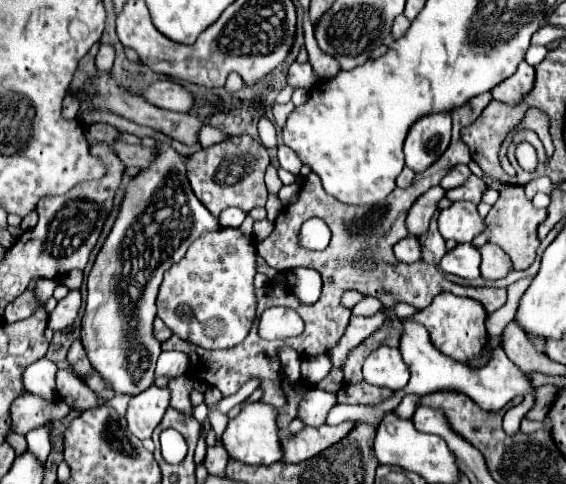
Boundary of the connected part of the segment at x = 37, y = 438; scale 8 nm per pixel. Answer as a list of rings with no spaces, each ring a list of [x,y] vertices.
[[[45,423],[45,427],[31,429],[25,437],[27,437],[27,443],[29,443],[31,453],[35,451],[35,455],[45,461],[47,455],[49,455],[49,451],[51,451],[51,443],[49,443],[49,423]]]

